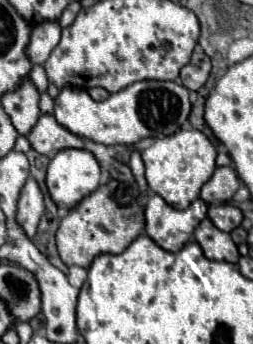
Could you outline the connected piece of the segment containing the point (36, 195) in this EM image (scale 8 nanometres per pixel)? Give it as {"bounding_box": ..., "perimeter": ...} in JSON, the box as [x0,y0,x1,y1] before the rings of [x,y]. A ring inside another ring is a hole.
{"bounding_box":[17,177,45,237],"perimeter":[[[29,177],[29,181],[25,183],[25,187],[21,191],[19,211],[17,211],[17,219],[29,237],[33,237],[37,233],[37,225],[39,225],[39,219],[43,217],[43,213],[45,213],[43,193],[41,193],[37,181],[33,177]]]}

